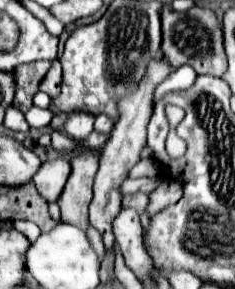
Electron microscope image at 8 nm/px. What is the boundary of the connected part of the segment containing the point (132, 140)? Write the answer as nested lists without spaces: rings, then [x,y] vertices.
[[[163,59],[163,61],[151,61],[145,79],[141,81],[139,89],[127,97],[123,97],[119,101],[119,121],[115,123],[105,149],[101,149],[99,155],[99,171],[95,175],[95,185],[93,185],[93,201],[89,205],[89,223],[101,233],[105,249],[109,251],[115,245],[115,235],[113,235],[113,219],[117,217],[117,213],[121,211],[121,193],[119,193],[119,185],[123,183],[123,179],[127,179],[131,167],[135,163],[141,161],[141,151],[147,143],[147,123],[151,117],[151,97],[155,87],[173,71],[173,67]]]

